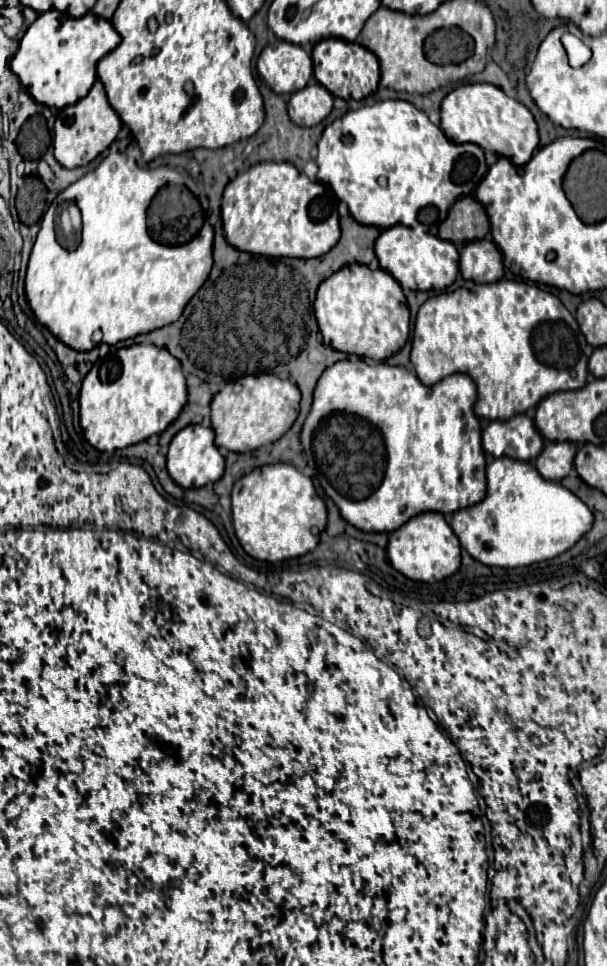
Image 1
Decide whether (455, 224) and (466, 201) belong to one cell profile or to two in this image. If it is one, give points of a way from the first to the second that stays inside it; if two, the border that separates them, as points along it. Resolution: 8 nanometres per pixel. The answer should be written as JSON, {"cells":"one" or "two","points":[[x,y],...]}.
{"cells":"one","points":[[465,214]]}

